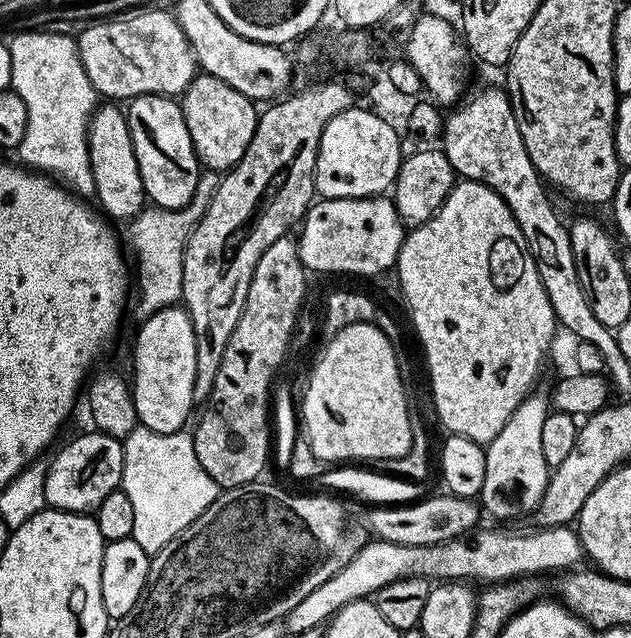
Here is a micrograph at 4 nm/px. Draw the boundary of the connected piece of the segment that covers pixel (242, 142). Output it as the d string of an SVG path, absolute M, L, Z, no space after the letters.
M200 73L184 90L179 104L186 121L186 129L190 133L192 147L196 150L196 158L201 164L220 173L235 167L242 153L246 153L246 145L250 145L254 137L258 111L257 108L252 108L255 107L253 100L238 93L238 89L226 85L226 81Z

